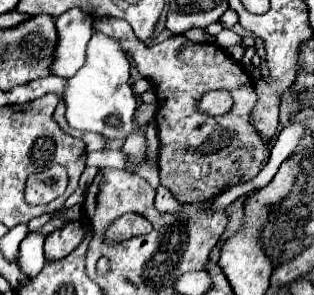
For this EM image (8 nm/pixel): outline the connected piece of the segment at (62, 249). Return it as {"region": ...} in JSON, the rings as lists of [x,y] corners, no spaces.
{"region":[[[72,221],[66,227],[48,235],[44,241],[46,261],[58,261],[58,259],[66,257],[68,253],[72,253],[76,249],[76,245],[80,245],[82,237],[84,237],[84,229],[80,227],[78,221]]]}

